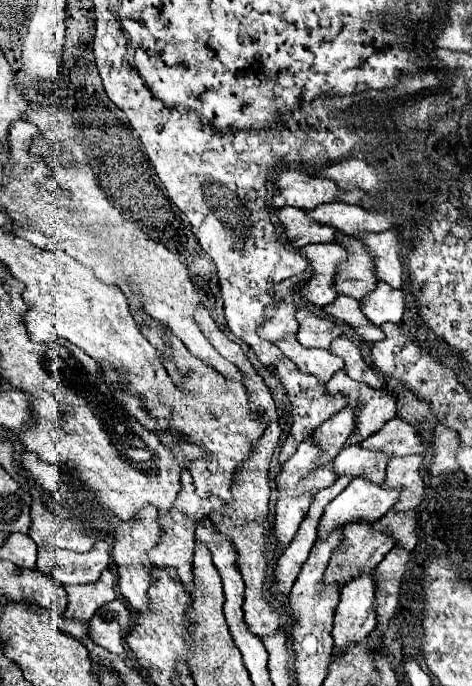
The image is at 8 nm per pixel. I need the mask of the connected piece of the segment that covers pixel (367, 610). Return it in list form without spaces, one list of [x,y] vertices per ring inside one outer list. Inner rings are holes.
[[[375,570],[359,572],[341,588],[339,610],[335,612],[335,626],[331,636],[335,640],[333,652],[343,652],[347,644],[355,644],[377,628],[377,582]]]

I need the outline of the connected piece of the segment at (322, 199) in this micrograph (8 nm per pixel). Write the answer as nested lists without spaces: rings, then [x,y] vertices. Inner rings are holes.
[[[283,170],[275,186],[277,194],[271,198],[275,208],[295,206],[301,210],[313,210],[319,204],[335,202],[343,194],[333,180],[301,174],[297,170]]]

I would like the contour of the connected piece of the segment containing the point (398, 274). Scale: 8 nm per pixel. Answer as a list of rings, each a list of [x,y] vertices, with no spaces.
[[[387,230],[381,234],[371,234],[367,238],[361,238],[363,244],[375,252],[375,262],[377,262],[377,276],[379,280],[391,284],[393,288],[403,288],[405,286],[405,276],[403,276],[403,256],[409,246],[399,238],[397,232]]]

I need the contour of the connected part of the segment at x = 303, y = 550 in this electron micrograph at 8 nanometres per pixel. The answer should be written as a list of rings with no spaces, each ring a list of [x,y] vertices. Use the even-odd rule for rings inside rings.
[[[341,476],[335,484],[331,484],[329,488],[323,488],[315,494],[313,504],[305,516],[305,520],[301,522],[295,538],[291,540],[291,544],[285,548],[283,556],[277,562],[277,570],[275,570],[275,596],[279,596],[279,600],[287,598],[291,592],[291,586],[295,582],[295,576],[299,574],[299,568],[303,564],[303,560],[307,560],[309,550],[313,548],[315,540],[317,540],[317,526],[321,520],[321,514],[325,510],[325,506],[337,498],[353,480],[353,476]]]

